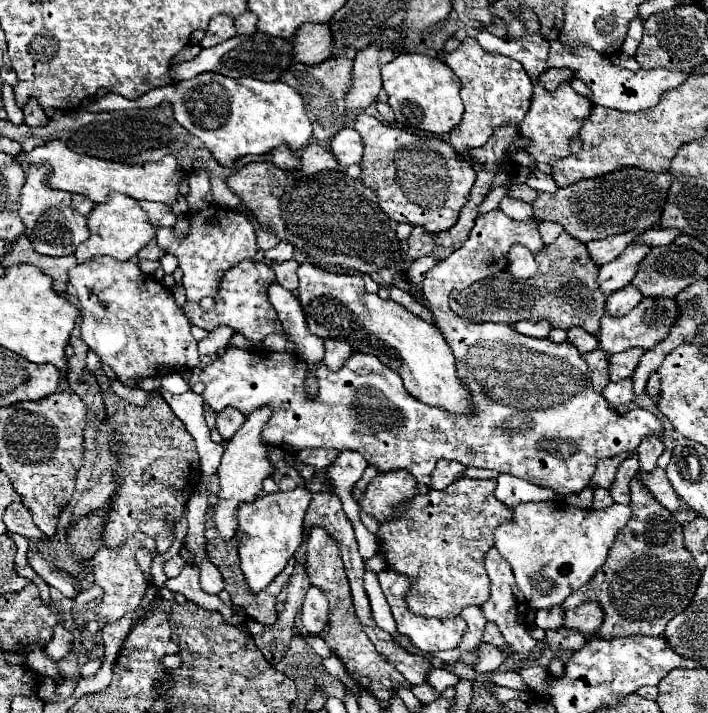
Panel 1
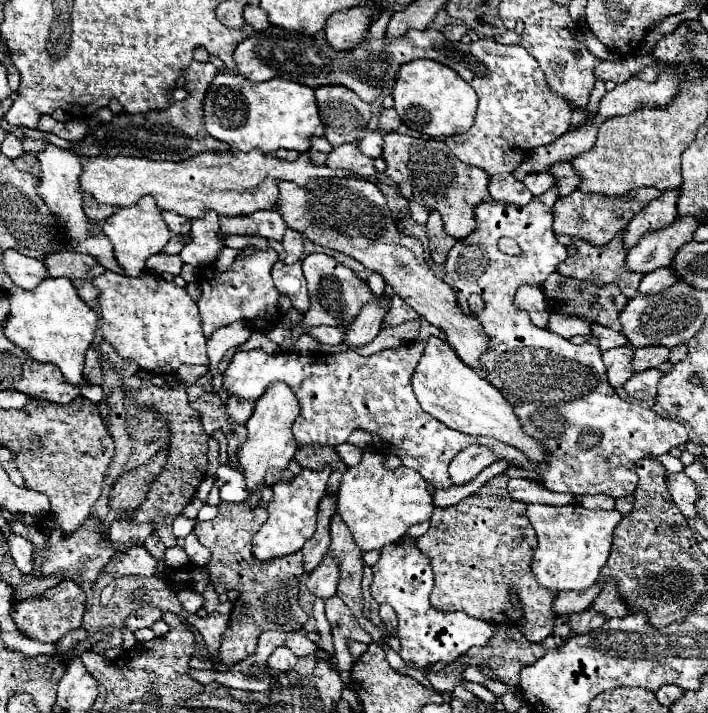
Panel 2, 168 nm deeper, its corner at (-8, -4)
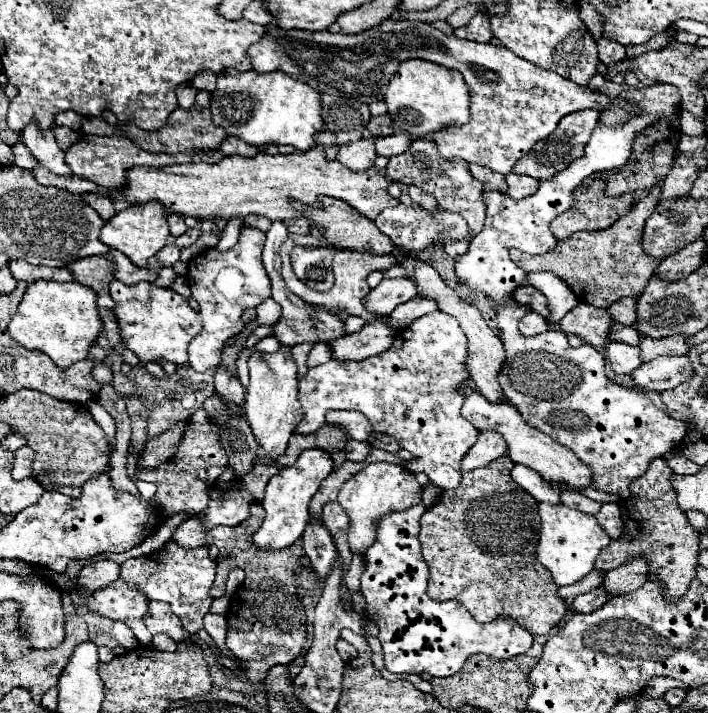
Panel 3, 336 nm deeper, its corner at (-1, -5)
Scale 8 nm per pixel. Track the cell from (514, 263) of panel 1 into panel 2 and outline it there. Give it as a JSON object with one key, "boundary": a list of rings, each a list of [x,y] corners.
{"boundary":[[[522,284],[522,286],[516,290],[514,304],[516,304],[518,308],[526,310],[528,316],[530,316],[530,320],[532,320],[538,328],[544,328],[544,326],[546,326],[550,312],[546,310],[546,302],[544,302],[544,294],[542,294],[540,286],[536,286],[536,284]]]}

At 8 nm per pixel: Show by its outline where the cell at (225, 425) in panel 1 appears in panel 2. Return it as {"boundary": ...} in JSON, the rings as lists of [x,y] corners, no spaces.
{"boundary":[[[228,398],[226,402],[226,408],[228,408],[228,418],[238,422],[238,424],[246,424],[252,410],[254,410],[254,404],[248,402],[248,400],[240,400],[240,398]]]}

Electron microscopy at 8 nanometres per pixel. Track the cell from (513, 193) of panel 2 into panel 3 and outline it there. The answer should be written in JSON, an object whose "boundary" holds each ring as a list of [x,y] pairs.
{"boundary":[[[477,163],[469,165],[469,171],[473,173],[475,179],[479,179],[479,181],[483,183],[483,187],[485,187],[487,191],[501,191],[501,193],[507,191],[507,183],[505,183],[505,177],[503,177],[501,173],[493,171],[493,169],[489,169],[489,167],[477,165]]]}

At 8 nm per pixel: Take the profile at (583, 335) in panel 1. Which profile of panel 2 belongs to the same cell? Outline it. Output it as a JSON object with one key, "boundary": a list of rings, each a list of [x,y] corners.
{"boundary":[[[592,324],[592,334],[590,334],[590,340],[596,342],[600,346],[600,350],[612,350],[612,348],[618,348],[618,346],[626,346],[628,340],[624,338],[622,332],[614,332],[610,328],[604,328],[600,324]]]}

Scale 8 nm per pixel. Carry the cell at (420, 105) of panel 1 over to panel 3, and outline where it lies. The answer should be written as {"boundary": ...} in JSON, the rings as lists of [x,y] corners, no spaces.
{"boundary":[[[407,59],[399,65],[399,71],[387,85],[385,103],[393,125],[413,137],[425,137],[443,127],[463,125],[469,121],[469,85],[463,75],[423,59]]]}

